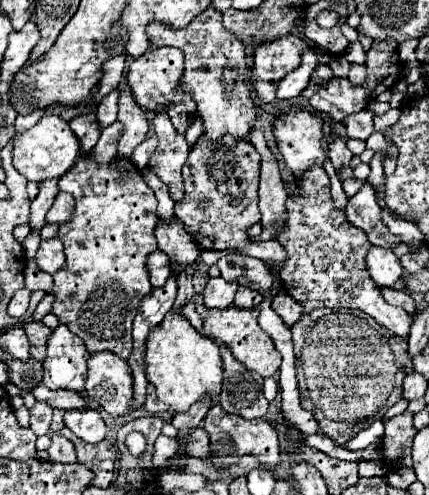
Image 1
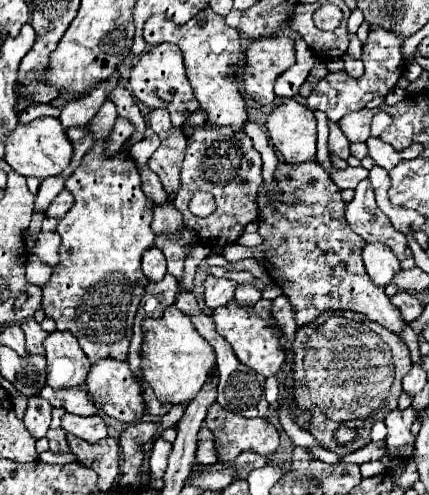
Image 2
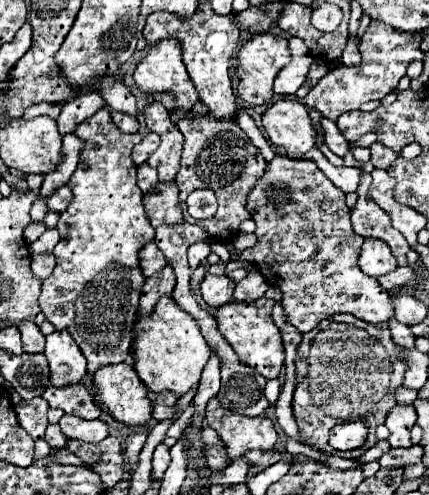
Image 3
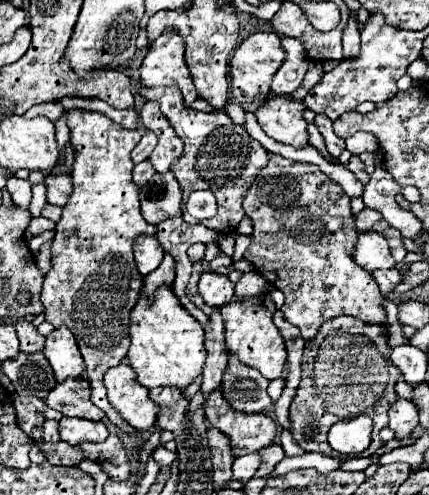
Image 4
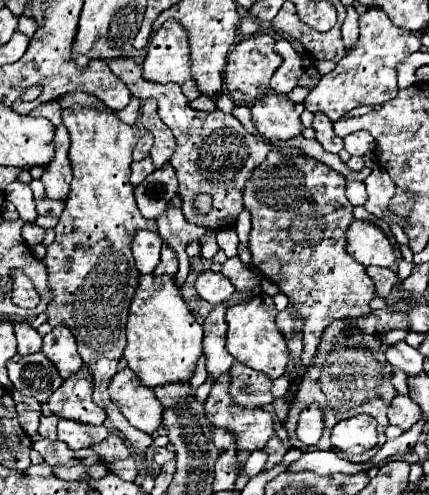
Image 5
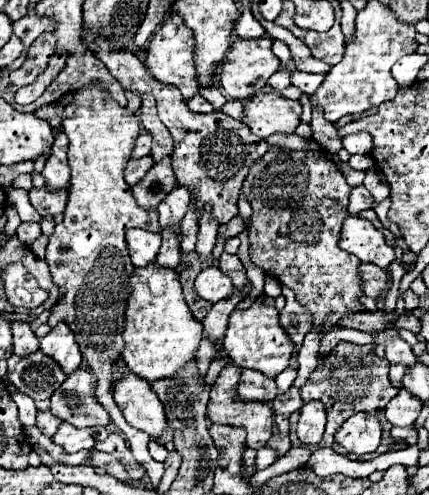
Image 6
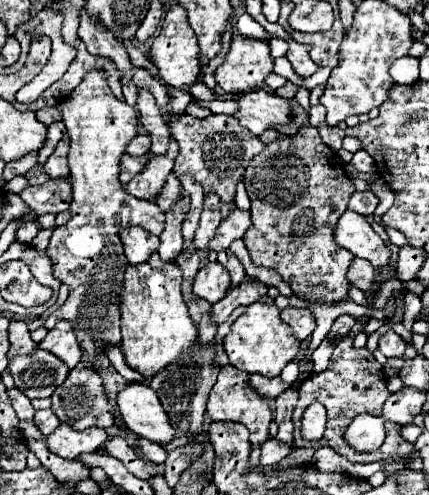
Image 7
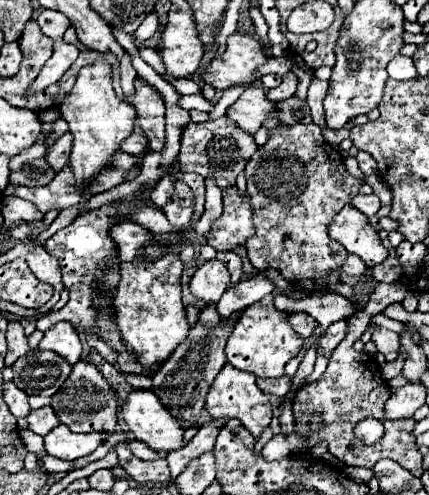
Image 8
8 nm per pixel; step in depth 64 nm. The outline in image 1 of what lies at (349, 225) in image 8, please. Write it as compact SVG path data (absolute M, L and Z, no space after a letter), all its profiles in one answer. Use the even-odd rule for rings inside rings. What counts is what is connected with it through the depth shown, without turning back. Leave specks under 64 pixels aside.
M372 246L366 256L366 266L376 286L394 286L394 282L402 276L402 264L388 248Z

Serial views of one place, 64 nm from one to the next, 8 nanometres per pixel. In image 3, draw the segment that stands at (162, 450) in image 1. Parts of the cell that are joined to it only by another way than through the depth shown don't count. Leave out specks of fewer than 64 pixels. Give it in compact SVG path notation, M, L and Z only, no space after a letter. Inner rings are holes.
M162 442L156 446L154 450L154 458L152 458L152 478L162 478L166 468L170 464L170 452L168 452L168 446Z

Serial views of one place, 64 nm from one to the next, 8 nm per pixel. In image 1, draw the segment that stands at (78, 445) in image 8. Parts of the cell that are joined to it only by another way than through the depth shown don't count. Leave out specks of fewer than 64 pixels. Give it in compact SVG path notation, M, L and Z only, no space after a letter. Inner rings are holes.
M94 408L86 410L68 410L64 414L64 424L84 442L98 444L106 438L106 422L102 420L100 412Z

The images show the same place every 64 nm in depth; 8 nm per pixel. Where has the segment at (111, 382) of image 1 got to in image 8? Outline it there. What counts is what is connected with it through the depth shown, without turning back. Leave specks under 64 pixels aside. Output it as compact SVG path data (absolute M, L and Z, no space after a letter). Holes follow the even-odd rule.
M132 390L122 404L122 416L136 440L146 442L150 448L154 448L162 454L184 446L182 444L184 430L180 428L180 422L168 414L168 410L162 406L162 402L158 400L158 396L152 390Z

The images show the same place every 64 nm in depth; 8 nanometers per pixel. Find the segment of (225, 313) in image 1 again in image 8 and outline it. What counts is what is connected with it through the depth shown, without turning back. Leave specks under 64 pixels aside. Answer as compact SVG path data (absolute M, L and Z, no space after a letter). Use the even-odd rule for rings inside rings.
M268 294L266 306L262 302L248 306L242 312L240 320L234 324L234 330L230 332L226 344L226 358L234 368L252 372L254 376L280 378L284 374L286 362L292 360L302 348L304 348L304 340L288 324L286 312L274 308L274 296Z

